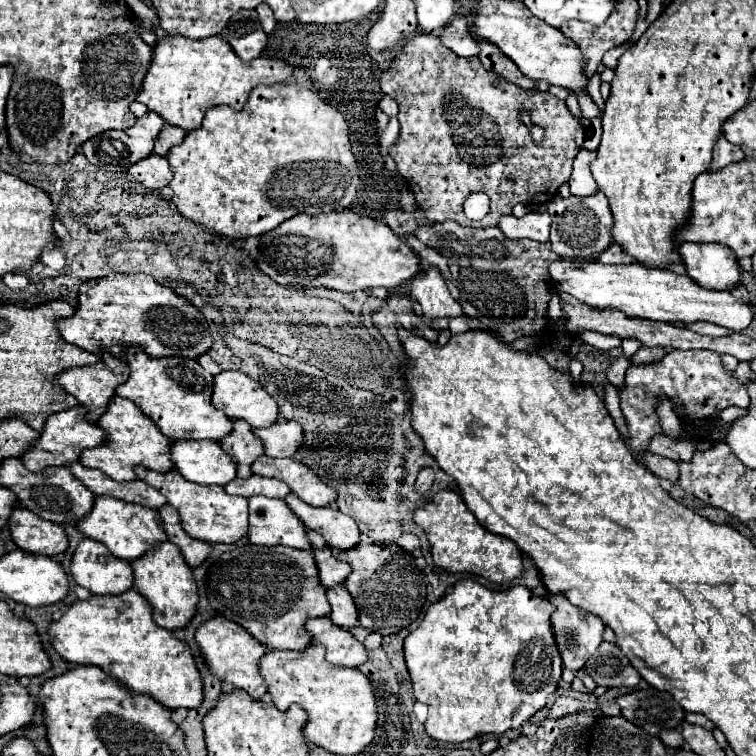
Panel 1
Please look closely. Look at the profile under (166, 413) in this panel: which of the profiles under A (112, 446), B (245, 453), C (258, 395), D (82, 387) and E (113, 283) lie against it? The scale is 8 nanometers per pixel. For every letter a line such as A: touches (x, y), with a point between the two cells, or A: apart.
A: touches (146, 415)
B: touches (231, 431)
C: touches (214, 405)
D: touches (128, 375)
E: touches (157, 356)

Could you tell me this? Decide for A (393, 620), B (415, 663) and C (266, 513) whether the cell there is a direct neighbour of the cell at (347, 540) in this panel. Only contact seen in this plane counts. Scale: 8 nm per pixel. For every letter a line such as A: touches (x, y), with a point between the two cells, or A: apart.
A: touches (347, 549)
B: apart
C: touches (295, 514)

